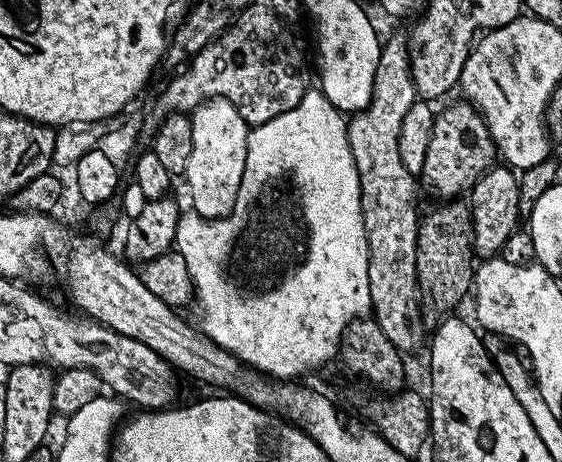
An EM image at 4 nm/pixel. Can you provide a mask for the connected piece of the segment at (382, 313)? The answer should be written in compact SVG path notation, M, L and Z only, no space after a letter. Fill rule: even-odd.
M404 36L386 40L381 46L379 67L375 71L373 97L366 109L352 114L348 118L349 146L355 159L355 167L359 171L359 187L361 188L361 214L363 227L367 231L367 247L369 248L369 282L371 283L371 316L383 327L383 335L391 339L391 343L402 354L408 355L421 341L421 329L417 326L419 314L419 294L417 292L417 185L415 175L403 167L403 159L399 159L399 127L403 127L403 118L411 111L414 101L418 100L417 89L413 85L413 76L409 66L409 50Z

